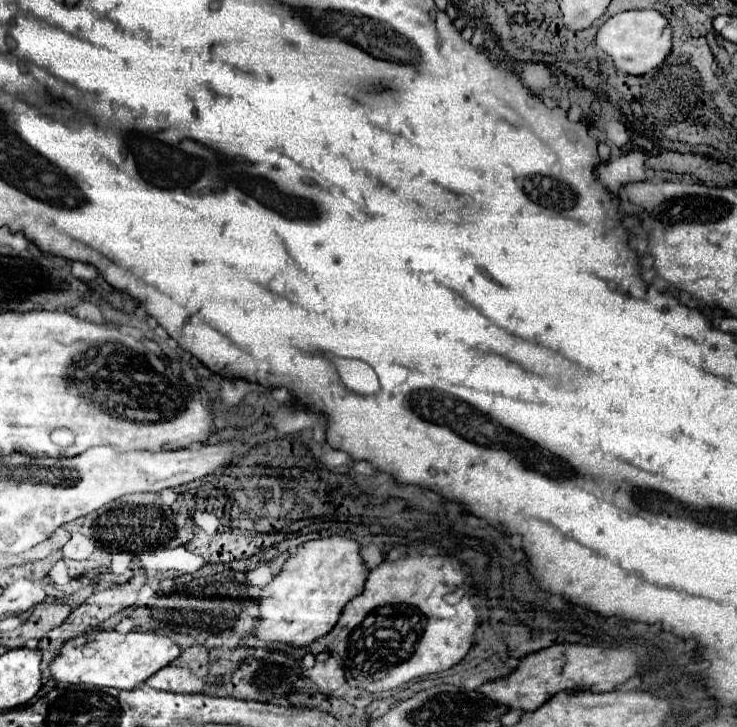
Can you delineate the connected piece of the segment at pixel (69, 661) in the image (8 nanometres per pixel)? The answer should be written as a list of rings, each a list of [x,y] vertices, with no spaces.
[[[98,631],[92,635],[78,635],[74,639],[68,639],[60,647],[60,653],[52,659],[50,673],[54,681],[62,683],[92,683],[98,687],[136,689],[178,655],[180,647],[166,635],[138,631],[122,635],[116,631]]]

